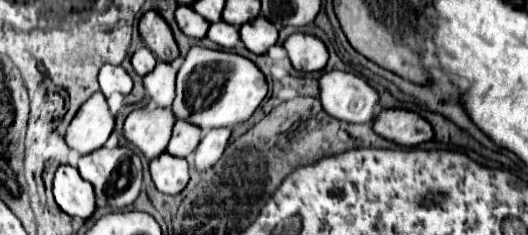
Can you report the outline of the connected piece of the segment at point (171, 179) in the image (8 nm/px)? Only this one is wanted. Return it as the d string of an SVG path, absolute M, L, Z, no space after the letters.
M163 152L157 158L153 158L149 168L157 190L163 194L179 194L189 182L187 160L171 156L169 152Z

